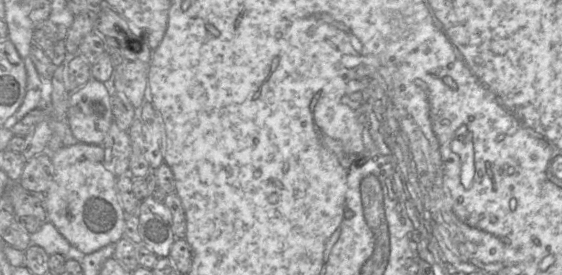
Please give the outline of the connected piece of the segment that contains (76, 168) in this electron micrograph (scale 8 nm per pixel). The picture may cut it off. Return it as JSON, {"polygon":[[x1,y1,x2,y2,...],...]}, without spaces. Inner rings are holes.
{"polygon":[[76,143,62,146,50,159,53,176,44,194,47,221,74,247,78,254,90,254,124,236,125,213,116,192,116,176,108,170,102,145]]}

